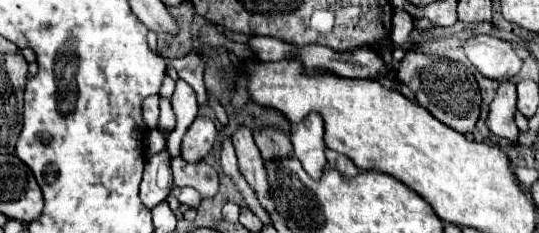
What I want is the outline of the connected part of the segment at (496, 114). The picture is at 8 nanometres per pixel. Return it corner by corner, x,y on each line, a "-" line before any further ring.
506,81
498,87
496,97
490,103
486,125
494,135
516,143
520,131
514,123
514,115
516,115
516,85

